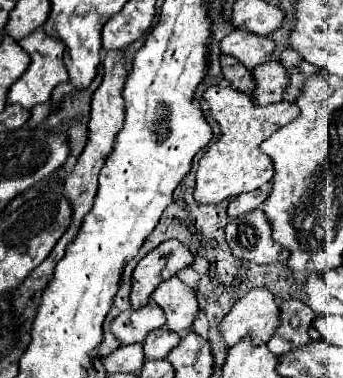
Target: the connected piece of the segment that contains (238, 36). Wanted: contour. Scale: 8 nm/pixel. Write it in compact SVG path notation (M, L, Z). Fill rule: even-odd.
M233 30L219 42L221 54L237 58L247 70L253 70L259 64L265 64L275 50L275 44L267 36L249 34L243 30Z

